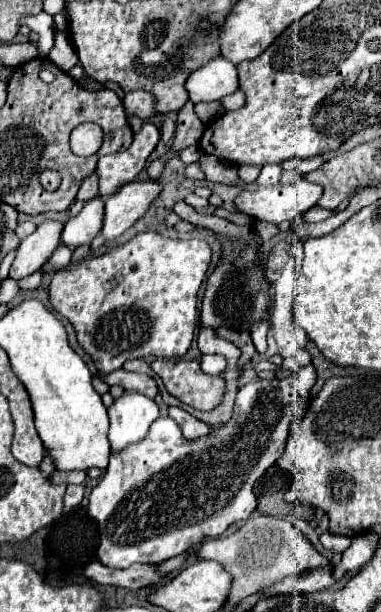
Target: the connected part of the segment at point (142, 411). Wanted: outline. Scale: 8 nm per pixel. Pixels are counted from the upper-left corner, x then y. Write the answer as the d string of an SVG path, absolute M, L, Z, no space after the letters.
M123 394L113 402L109 412L109 444L111 452L141 442L151 424L159 418L157 404L143 394Z

